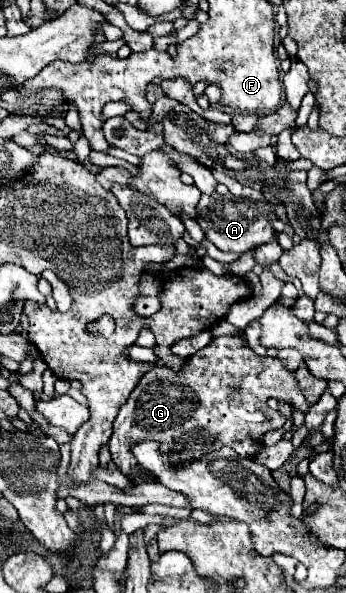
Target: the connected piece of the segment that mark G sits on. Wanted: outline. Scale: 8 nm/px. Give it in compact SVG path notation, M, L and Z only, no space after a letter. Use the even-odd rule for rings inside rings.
M216 337L208 347L190 357L176 377L168 367L152 367L142 377L114 421L114 433L110 437L112 461L134 483L142 475L154 477L132 457L130 447L140 441L158 441L160 455L168 465L186 465L204 459L222 447L232 447L244 459L256 459L264 445L264 433L278 430L286 422L266 401L272 395L296 393L302 391L294 373L288 373L278 359L254 355L242 337ZM178 385L190 389L176 389Z

